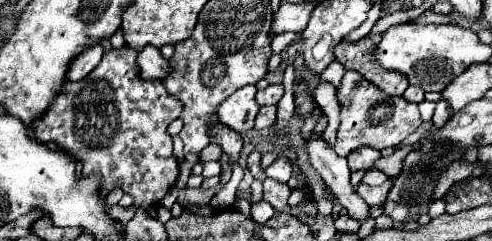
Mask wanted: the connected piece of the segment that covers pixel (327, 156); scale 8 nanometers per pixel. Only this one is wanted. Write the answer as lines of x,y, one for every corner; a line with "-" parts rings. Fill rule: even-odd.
314,133
304,143
310,163
318,171
318,175
324,179
324,183
332,189
332,193
338,197
342,207
348,211
348,217
356,219
358,223
364,223
370,215
370,205
362,199
358,199
354,187
350,185
350,169
346,167
346,159
338,157
336,151
324,143
322,137
316,137

